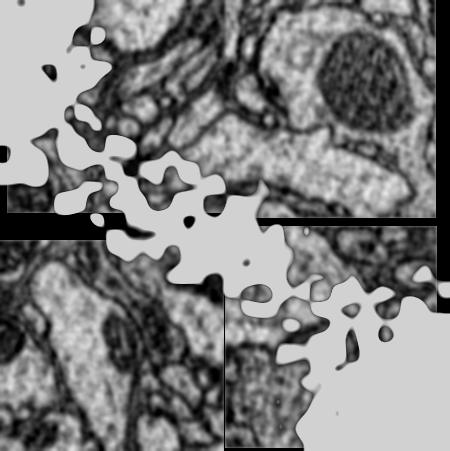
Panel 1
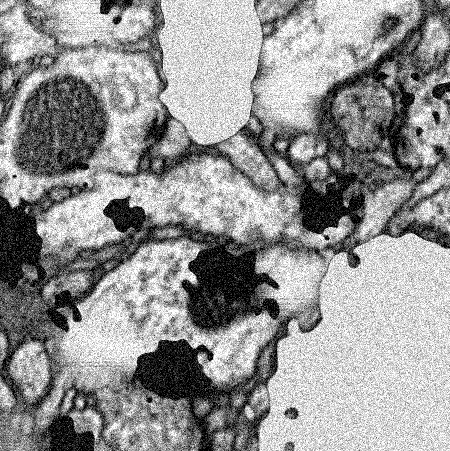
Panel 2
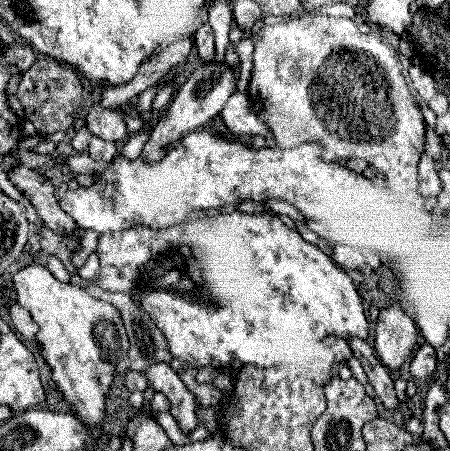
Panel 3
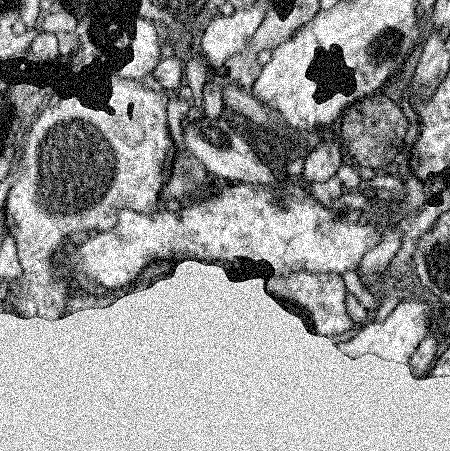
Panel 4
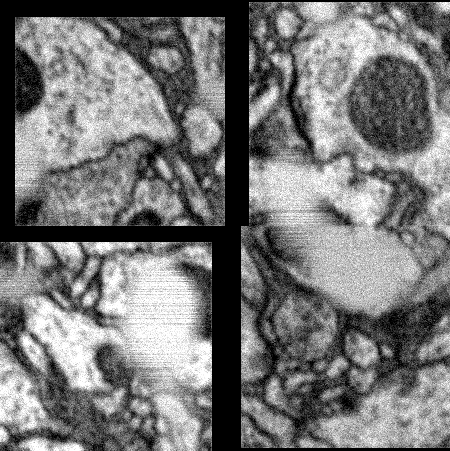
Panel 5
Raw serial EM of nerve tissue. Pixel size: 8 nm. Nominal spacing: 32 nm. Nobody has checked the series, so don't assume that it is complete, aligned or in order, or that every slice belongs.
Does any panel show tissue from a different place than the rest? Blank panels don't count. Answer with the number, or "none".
none

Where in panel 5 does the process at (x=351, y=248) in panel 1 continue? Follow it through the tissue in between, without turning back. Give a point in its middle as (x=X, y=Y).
(x=168, y=59)

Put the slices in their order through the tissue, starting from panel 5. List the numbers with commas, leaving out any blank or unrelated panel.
5, 4, 3, 2, 1

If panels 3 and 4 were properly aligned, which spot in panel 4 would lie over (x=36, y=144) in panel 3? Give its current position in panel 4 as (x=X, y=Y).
(x=393, y=177)

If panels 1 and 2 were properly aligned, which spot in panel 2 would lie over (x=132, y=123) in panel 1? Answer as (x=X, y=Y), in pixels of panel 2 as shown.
(x=315, y=166)

